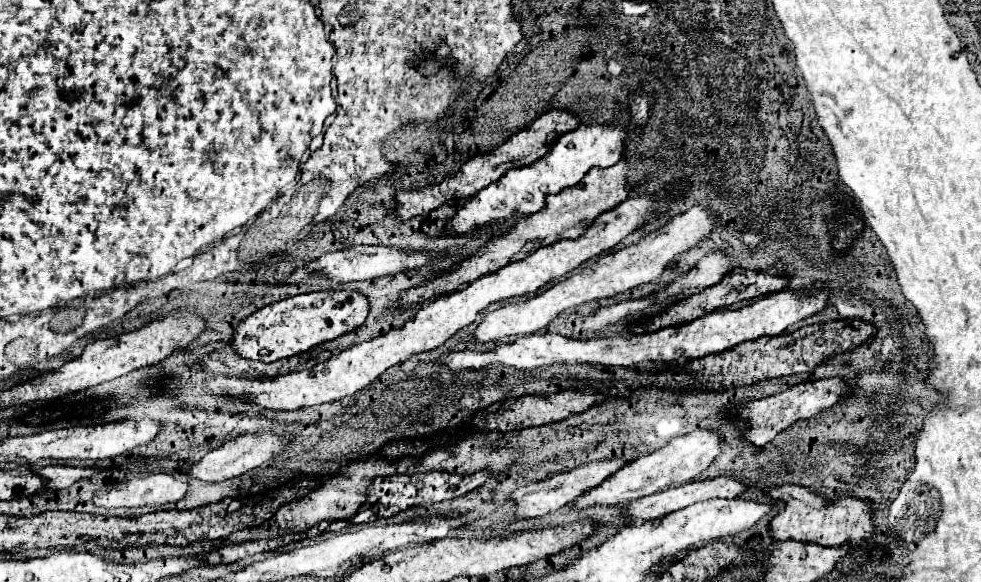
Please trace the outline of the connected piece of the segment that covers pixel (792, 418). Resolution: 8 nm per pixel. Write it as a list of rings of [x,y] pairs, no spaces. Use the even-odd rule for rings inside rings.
[[[829,377],[829,379],[817,379],[817,381],[805,381],[799,385],[793,385],[777,395],[771,395],[767,399],[759,399],[759,401],[751,401],[747,405],[741,405],[739,415],[749,419],[751,429],[745,433],[745,437],[755,443],[755,445],[765,445],[769,443],[777,433],[781,433],[783,429],[787,429],[789,425],[793,425],[799,419],[809,419],[819,415],[821,411],[827,411],[829,407],[837,405],[839,401],[847,399],[853,395],[853,387],[849,383],[845,383],[843,377]]]

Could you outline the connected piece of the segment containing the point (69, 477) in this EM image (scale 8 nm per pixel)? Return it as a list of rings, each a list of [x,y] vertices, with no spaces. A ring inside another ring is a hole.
[[[49,465],[37,471],[45,481],[47,487],[45,489],[65,489],[69,485],[73,485],[77,479],[85,479],[91,477],[89,469],[79,469],[79,467],[61,467],[61,465]]]

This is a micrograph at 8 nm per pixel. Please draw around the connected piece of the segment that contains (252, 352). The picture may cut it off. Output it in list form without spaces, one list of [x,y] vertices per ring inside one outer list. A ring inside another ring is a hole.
[[[329,289],[287,297],[283,301],[265,305],[263,309],[251,313],[245,321],[241,321],[233,337],[233,349],[245,359],[259,359],[265,363],[277,361],[283,357],[291,357],[295,353],[303,353],[313,345],[337,339],[339,335],[355,331],[365,323],[367,315],[367,297],[359,291]]]

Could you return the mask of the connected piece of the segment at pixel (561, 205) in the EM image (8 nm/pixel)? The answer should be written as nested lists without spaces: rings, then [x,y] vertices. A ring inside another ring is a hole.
[[[619,161],[615,163],[613,167],[607,167],[607,169],[601,169],[601,167],[595,167],[591,169],[577,185],[573,187],[567,187],[563,189],[561,193],[557,195],[551,195],[547,197],[547,205],[545,209],[529,215],[527,219],[521,219],[513,229],[509,229],[507,233],[503,235],[497,235],[493,237],[493,241],[479,249],[477,255],[469,257],[467,261],[463,261],[457,269],[453,269],[451,273],[445,273],[417,289],[409,289],[403,297],[401,297],[401,307],[411,307],[411,305],[417,305],[433,295],[439,295],[439,293],[447,293],[447,291],[453,291],[453,289],[459,289],[461,285],[469,285],[471,281],[479,279],[481,275],[487,275],[487,273],[493,273],[501,267],[505,267],[507,263],[511,261],[519,261],[519,259],[525,259],[529,253],[537,251],[539,247],[543,245],[551,245],[555,241],[561,241],[561,239],[575,239],[575,237],[581,237],[583,231],[587,231],[587,227],[605,211],[613,209],[615,205],[623,203],[627,197],[629,197],[629,191],[633,189],[627,181],[627,171],[629,171],[629,163],[627,161]]]

